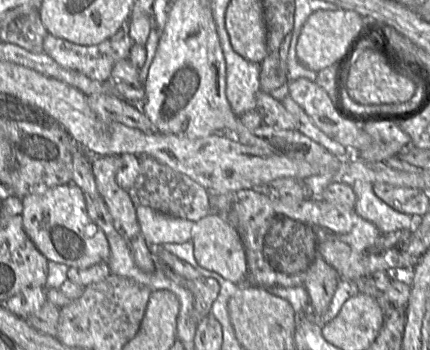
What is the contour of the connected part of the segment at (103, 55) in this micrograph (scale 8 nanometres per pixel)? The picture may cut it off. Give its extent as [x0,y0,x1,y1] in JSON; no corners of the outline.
[43,24,134,81]

